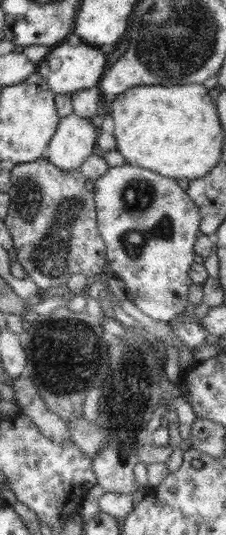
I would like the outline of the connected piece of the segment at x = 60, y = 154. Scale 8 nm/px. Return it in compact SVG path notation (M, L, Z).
M73 112L62 117L48 143L47 160L62 170L79 168L94 150L98 123L98 118L84 118Z

